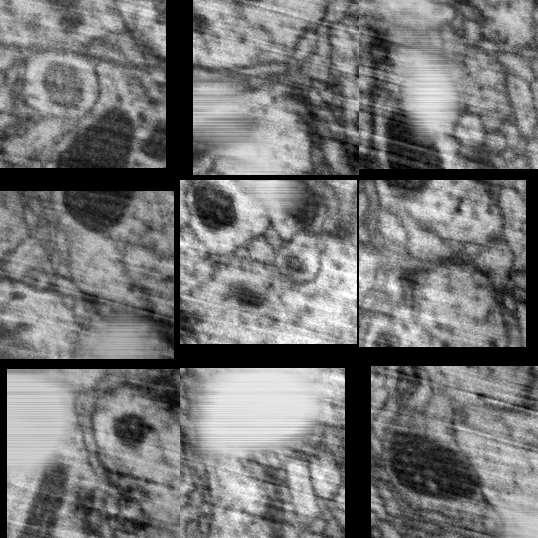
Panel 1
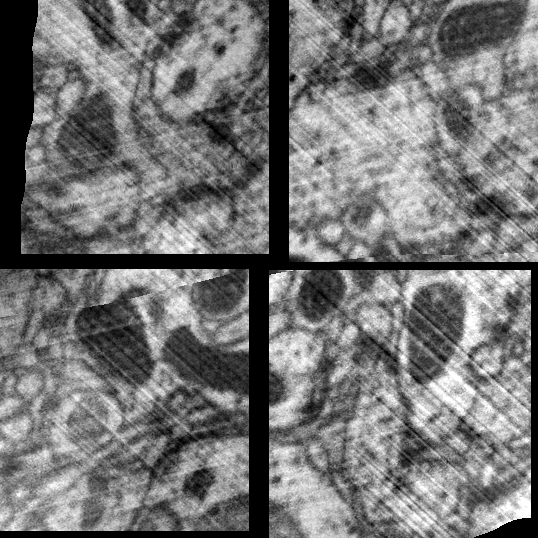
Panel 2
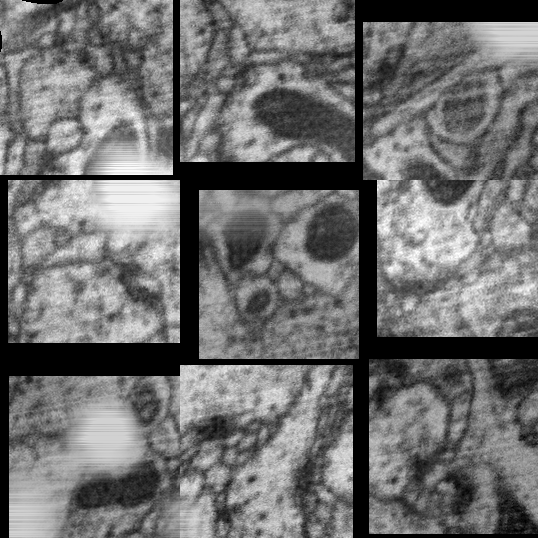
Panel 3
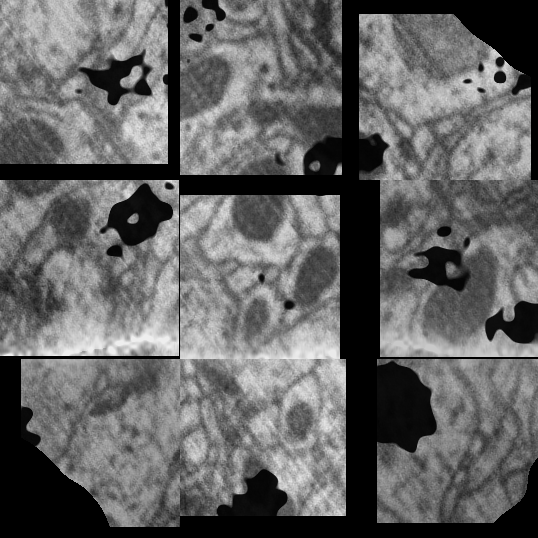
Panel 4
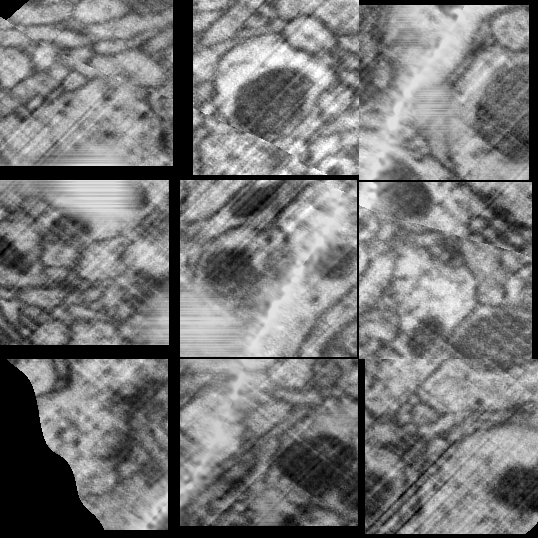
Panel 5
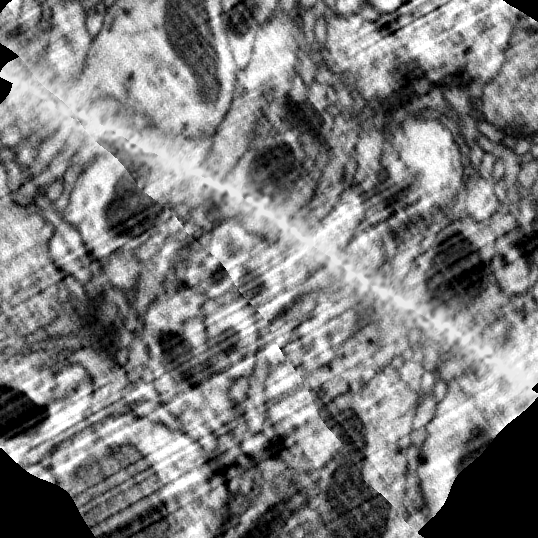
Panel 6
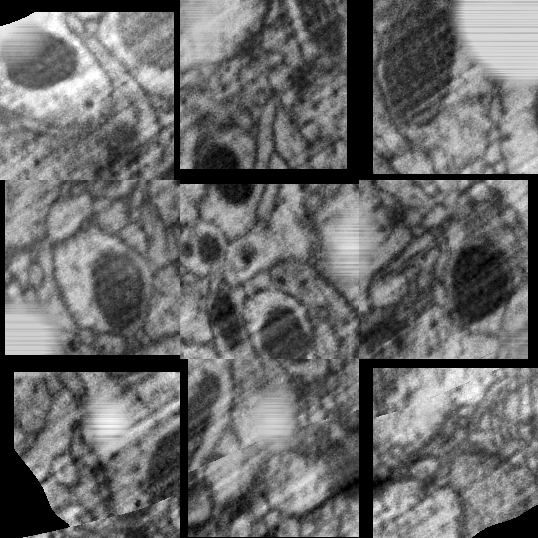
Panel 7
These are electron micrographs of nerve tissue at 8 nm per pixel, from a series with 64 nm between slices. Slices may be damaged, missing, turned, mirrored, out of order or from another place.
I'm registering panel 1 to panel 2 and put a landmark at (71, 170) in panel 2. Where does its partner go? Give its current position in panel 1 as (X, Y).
(2, 349)

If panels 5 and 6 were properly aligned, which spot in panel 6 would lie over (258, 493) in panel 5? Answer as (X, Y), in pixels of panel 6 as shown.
(486, 213)

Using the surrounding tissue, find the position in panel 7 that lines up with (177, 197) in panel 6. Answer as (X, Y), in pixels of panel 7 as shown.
(184, 285)

